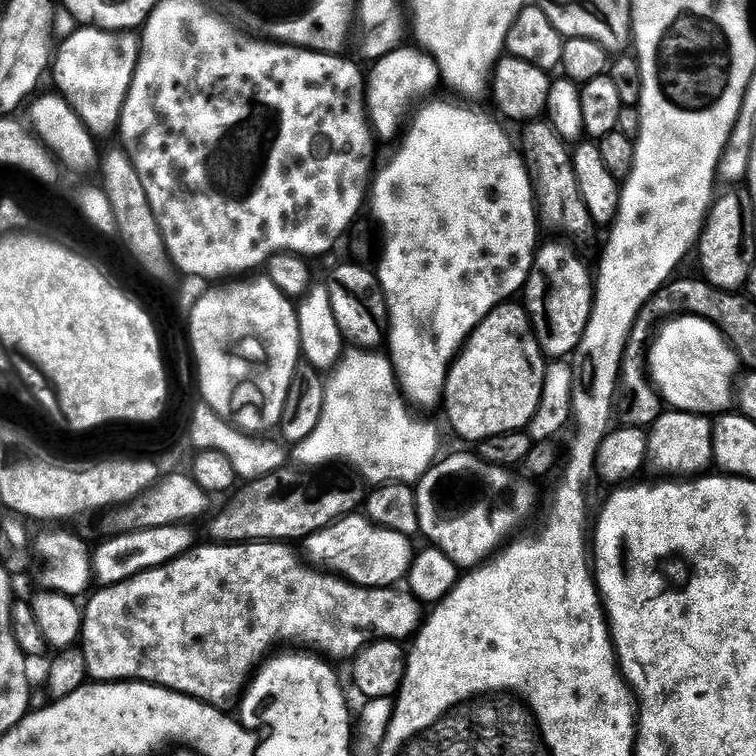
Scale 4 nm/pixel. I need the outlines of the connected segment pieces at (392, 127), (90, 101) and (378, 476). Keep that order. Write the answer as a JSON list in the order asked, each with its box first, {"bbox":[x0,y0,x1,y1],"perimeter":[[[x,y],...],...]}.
[{"bbox":[366,46,442,141],"perimeter":[[[419,46],[408,47],[395,48],[390,54],[375,61],[371,65],[372,72],[370,68],[366,76],[368,115],[372,121],[372,131],[379,139],[381,136],[384,140],[395,141],[405,131],[406,121],[413,115],[417,105],[427,101],[431,97],[428,95],[442,84],[436,59]]]},{"bbox":[50,27,140,138],"perimeter":[[[77,27],[68,40],[59,45],[50,68],[56,79],[55,91],[82,118],[92,135],[103,138],[117,131],[120,126],[122,106],[134,78],[140,57],[140,36],[128,30],[105,32],[103,28]]]},{"bbox":[291,350,440,486],"perimeter":[[[352,350],[343,357],[342,363],[327,377],[328,385],[324,388],[324,401],[319,401],[318,411],[320,417],[318,418],[318,426],[314,426],[314,434],[310,434],[305,440],[300,440],[291,449],[291,459],[296,459],[295,463],[304,470],[316,470],[319,464],[332,464],[335,460],[341,460],[344,464],[349,464],[369,485],[379,486],[381,484],[410,484],[415,485],[422,479],[427,472],[429,472],[436,463],[440,452],[440,432],[432,424],[427,424],[424,420],[415,420],[412,417],[413,409],[410,407],[405,395],[400,390],[400,381],[396,378],[396,369],[392,366],[392,361],[387,355],[381,354],[376,350]]]}]

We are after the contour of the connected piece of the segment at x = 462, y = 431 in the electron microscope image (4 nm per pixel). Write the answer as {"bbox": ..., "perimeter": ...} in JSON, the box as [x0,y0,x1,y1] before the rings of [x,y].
{"bbox":[442,302,546,442],"perimeter":[[[516,302],[501,304],[473,330],[468,343],[460,349],[460,355],[448,369],[442,412],[448,415],[449,426],[462,439],[473,442],[527,429],[542,398],[545,369],[546,357],[540,348],[536,331],[532,329],[527,308]]]}

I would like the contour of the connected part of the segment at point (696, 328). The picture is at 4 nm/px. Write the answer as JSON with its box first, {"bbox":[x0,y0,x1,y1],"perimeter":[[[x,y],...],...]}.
{"bbox":[648,316,742,417],"perimeter":[[[677,316],[665,323],[655,335],[654,348],[650,350],[648,360],[654,372],[652,377],[657,391],[660,393],[665,405],[669,409],[678,412],[699,412],[701,416],[711,417],[715,414],[724,414],[733,407],[734,396],[732,400],[732,391],[737,391],[738,376],[736,380],[736,371],[742,368],[742,361],[737,356],[732,345],[708,320],[703,320],[697,316]]]}

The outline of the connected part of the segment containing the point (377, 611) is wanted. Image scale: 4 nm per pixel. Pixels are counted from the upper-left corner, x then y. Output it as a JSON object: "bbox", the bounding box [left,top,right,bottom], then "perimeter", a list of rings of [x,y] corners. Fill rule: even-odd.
{"bbox":[82,542,422,710],"perimeter":[[[208,542],[205,548],[193,547],[191,552],[184,553],[177,560],[171,560],[157,568],[146,570],[126,582],[100,586],[87,597],[88,605],[83,605],[84,630],[82,633],[82,651],[86,658],[88,675],[96,682],[139,682],[142,684],[159,684],[172,692],[181,692],[184,696],[193,696],[211,708],[232,710],[237,707],[243,697],[254,673],[269,659],[270,653],[279,644],[305,644],[305,649],[315,650],[321,657],[329,661],[351,661],[373,640],[394,640],[408,642],[420,631],[422,623],[422,605],[411,592],[399,587],[363,588],[350,580],[336,574],[329,574],[311,563],[305,562],[288,542],[249,542],[246,544],[221,544]]]}

